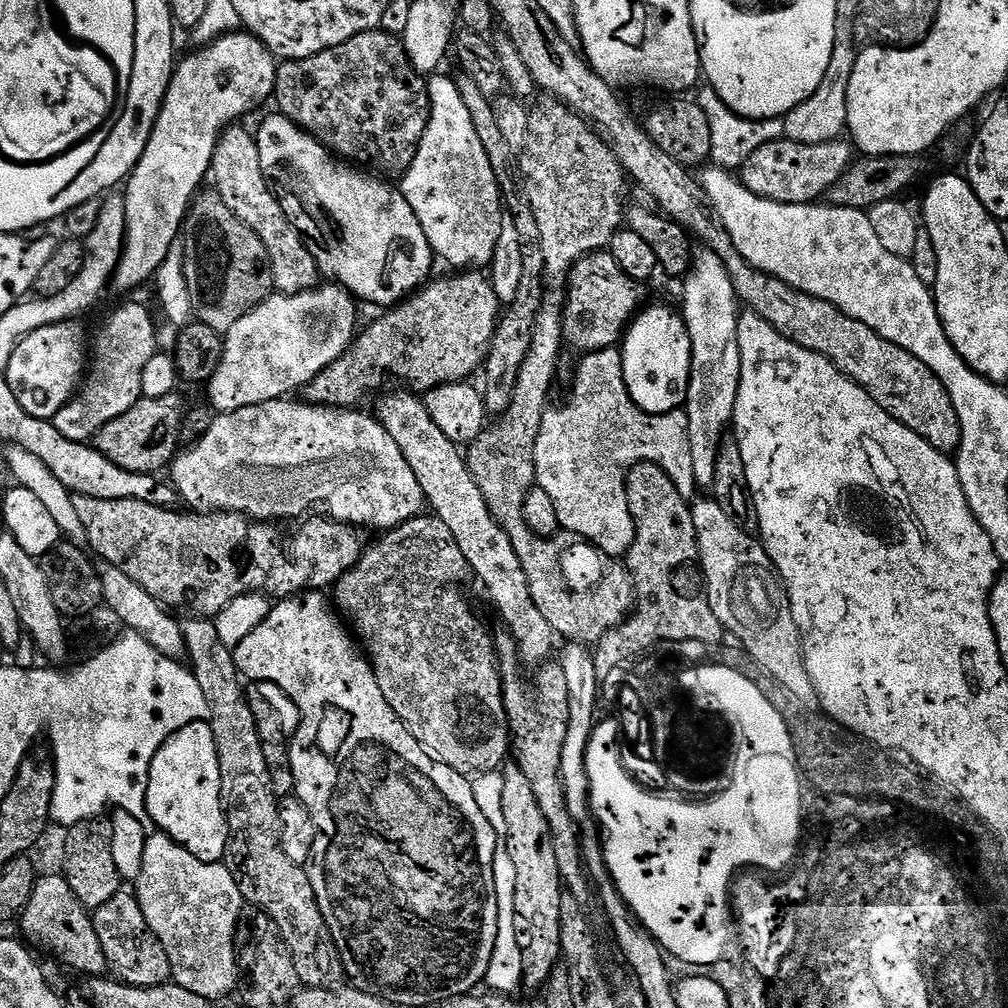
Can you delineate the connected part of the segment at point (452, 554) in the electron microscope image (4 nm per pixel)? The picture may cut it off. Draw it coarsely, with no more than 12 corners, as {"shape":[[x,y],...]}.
{"shape":[[421,514],[336,581],[382,698],[469,778],[509,759],[493,633]]}

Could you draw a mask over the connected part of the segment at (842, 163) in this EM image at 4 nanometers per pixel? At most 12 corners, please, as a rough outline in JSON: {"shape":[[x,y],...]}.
{"shape":[[847,139],[758,146],[742,169],[754,194],[819,201],[848,171]]}

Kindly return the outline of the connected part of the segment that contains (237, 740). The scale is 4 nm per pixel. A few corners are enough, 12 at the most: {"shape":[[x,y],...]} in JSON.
{"shape":[[181,623],[206,694],[228,815],[227,864],[276,924],[301,985],[342,958],[307,871],[280,845],[280,805],[233,649]]}

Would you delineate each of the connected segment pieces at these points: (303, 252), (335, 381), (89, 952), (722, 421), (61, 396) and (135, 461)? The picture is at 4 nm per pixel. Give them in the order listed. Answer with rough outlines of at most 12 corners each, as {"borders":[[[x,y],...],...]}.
{"borders":[[[229,126],[211,179],[268,251],[277,293],[322,280],[264,177],[255,135]],[[480,270],[429,279],[302,390],[356,410],[485,367],[502,312]],[[41,875],[18,917],[29,945],[87,978],[108,972],[93,913]],[[724,260],[683,277],[690,459],[711,489],[742,378],[741,305]],[[75,319],[34,330],[6,375],[22,410],[53,421],[86,376]],[[179,391],[140,399],[94,447],[114,466],[160,474],[178,455]]]}

